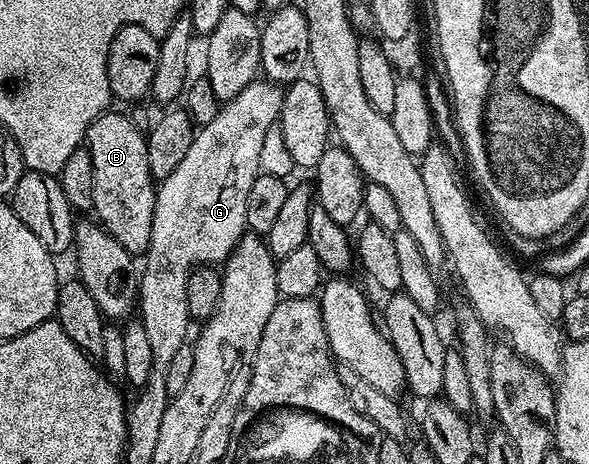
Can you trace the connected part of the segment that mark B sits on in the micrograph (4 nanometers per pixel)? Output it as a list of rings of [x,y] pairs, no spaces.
[[[109,109],[89,125],[86,146],[90,161],[94,161],[95,218],[133,257],[143,256],[150,245],[157,188],[150,173],[145,132],[127,114],[119,115],[115,109]]]

